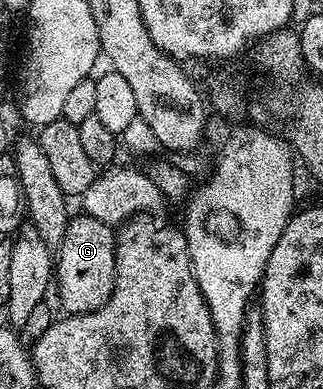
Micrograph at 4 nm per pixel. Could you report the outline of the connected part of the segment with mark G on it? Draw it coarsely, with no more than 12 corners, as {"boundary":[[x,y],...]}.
{"boundary":[[85,212],[56,250],[56,294],[67,315],[114,291],[116,234]]}

